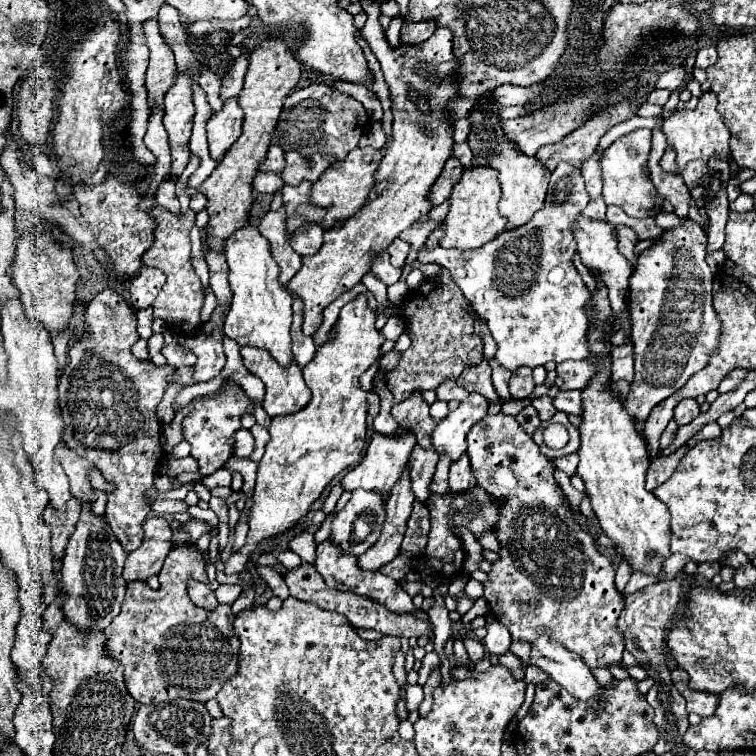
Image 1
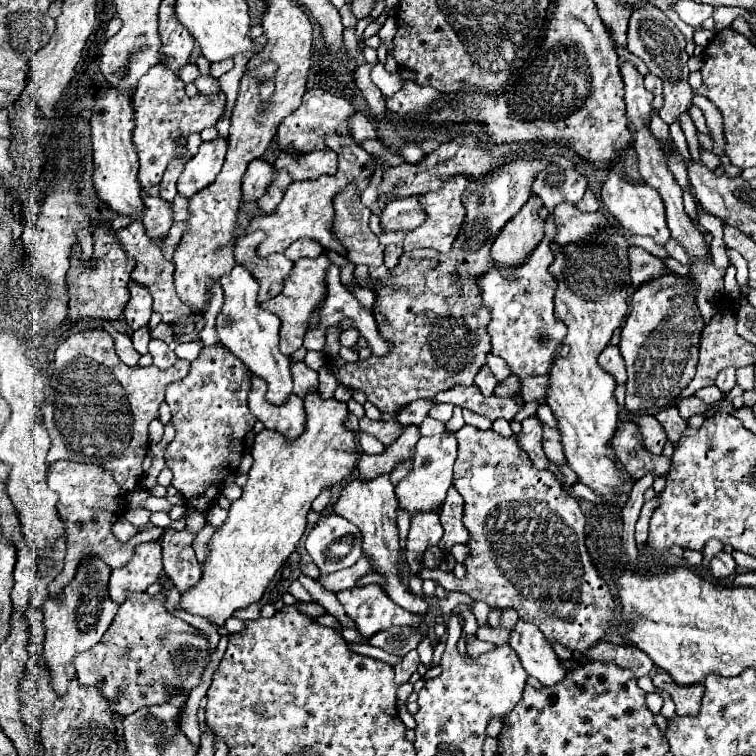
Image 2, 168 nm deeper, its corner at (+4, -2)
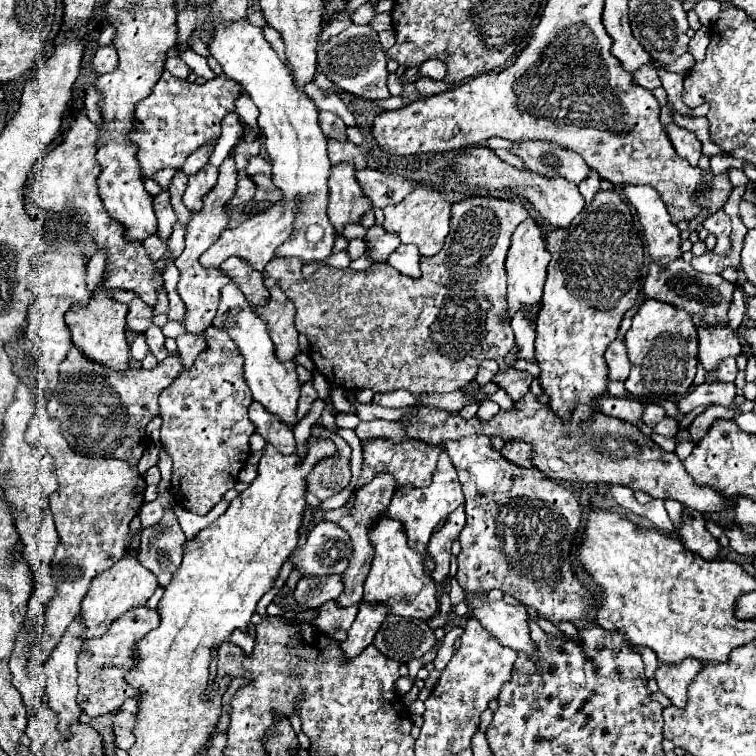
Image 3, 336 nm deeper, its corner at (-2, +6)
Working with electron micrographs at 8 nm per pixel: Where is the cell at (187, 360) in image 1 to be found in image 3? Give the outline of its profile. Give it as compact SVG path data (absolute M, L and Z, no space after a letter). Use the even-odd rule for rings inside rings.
M151 325L151 327L145 331L145 337L147 337L149 351L157 357L157 361L163 361L163 359L167 357L167 349L165 349L165 335L163 335L161 327Z

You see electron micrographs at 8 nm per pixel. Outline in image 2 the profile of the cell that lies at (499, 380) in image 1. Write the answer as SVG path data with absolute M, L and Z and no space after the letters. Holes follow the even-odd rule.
M485 365L481 371L479 371L479 375L475 377L475 385L479 387L479 391L483 393L483 395L493 395L493 389L497 387L497 379L495 379L495 375L491 373L491 369Z

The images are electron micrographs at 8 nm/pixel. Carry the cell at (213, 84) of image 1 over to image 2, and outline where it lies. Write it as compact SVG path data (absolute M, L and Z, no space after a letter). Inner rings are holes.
M187 63L187 65L183 65L181 69L179 69L179 79L183 81L183 83L193 83L201 73L199 73L199 69L197 69L197 65L195 63Z

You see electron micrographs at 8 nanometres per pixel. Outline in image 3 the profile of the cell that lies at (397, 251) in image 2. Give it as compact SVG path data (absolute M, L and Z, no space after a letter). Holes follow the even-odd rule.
M399 245L397 251L393 251L393 255L389 255L387 263L391 267L395 267L399 273L409 275L409 277L421 277L419 271L419 251L413 245Z

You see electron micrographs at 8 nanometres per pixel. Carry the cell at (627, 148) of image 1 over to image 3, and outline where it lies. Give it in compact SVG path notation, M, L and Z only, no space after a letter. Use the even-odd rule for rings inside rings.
M625 185L623 195L639 213L651 259L665 265L681 257L679 229L671 223L671 215L659 193L649 185Z

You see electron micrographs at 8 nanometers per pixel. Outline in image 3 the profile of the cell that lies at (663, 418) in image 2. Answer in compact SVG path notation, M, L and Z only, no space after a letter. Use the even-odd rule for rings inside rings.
M647 403L645 407L645 413L643 413L643 423L649 425L649 427L655 427L659 421L663 421L667 417L665 409L657 403Z

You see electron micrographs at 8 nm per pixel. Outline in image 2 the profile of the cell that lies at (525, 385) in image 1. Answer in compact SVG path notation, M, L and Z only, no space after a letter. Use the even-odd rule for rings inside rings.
M519 377L507 379L507 381L499 383L499 387L493 391L493 395L497 395L497 397L509 397L509 395L513 395L517 391L519 391Z

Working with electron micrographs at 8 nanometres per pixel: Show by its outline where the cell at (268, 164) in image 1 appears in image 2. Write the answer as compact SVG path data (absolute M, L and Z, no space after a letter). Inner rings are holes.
M263 159L251 161L243 175L243 201L257 201L267 189L267 183L271 179L273 179L271 163L265 163Z

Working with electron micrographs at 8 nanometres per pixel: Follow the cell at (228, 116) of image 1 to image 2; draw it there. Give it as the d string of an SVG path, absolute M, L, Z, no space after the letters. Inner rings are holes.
M217 137L209 143L201 143L199 153L191 157L189 163L185 163L185 169L181 171L181 177L177 181L177 193L189 199L197 191L211 185L223 167L225 151L227 141L223 137Z

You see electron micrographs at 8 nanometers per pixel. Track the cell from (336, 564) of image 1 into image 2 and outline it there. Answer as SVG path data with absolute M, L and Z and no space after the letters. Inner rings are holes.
M367 585L363 589L353 587L351 591L339 591L337 599L345 607L347 617L351 617L357 625L357 631L363 639L369 639L377 631L407 625L407 623L421 623L419 615L411 615L403 611L399 605L391 603L387 595L383 595L381 585Z

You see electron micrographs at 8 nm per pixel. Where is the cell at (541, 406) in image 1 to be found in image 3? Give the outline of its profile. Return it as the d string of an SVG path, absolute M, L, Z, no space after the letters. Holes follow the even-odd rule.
M515 441L515 443L505 443L501 453L505 455L505 459L521 465L521 467L533 467L533 447L529 447L529 443L525 441Z

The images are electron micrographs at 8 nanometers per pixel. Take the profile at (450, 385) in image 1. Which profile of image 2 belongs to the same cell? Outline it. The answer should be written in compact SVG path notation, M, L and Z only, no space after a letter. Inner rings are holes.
M425 399L415 401L415 403L407 405L407 407L403 407L403 411L399 413L397 421L399 421L399 425L401 425L403 429L405 429L407 425L421 425L421 421L427 417L427 413L429 413L431 407L433 407L431 401L425 401Z

